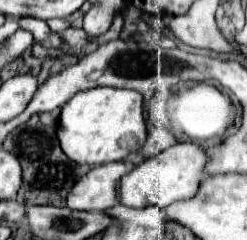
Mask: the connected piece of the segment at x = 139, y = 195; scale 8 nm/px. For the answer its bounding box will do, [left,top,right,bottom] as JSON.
[118,143,206,207]

